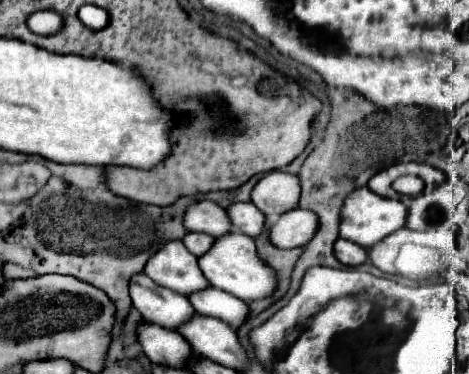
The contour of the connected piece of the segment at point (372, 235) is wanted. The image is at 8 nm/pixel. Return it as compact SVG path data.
M360 187L348 193L340 207L340 237L362 245L364 249L378 243L382 237L394 233L394 229L402 229L404 223L406 223L406 205L398 199L380 197L368 187Z

